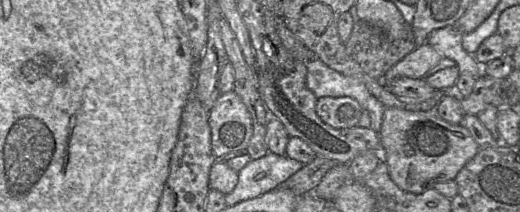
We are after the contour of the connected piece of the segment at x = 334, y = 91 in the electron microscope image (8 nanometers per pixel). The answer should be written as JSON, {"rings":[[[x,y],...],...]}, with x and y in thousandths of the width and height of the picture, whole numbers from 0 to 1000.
{"rings":[[[612,274],[588,297],[588,401],[610,467],[617,458],[675,458],[712,552],[712,608],[729,627],[740,500],[688,377],[637,325]]]}

